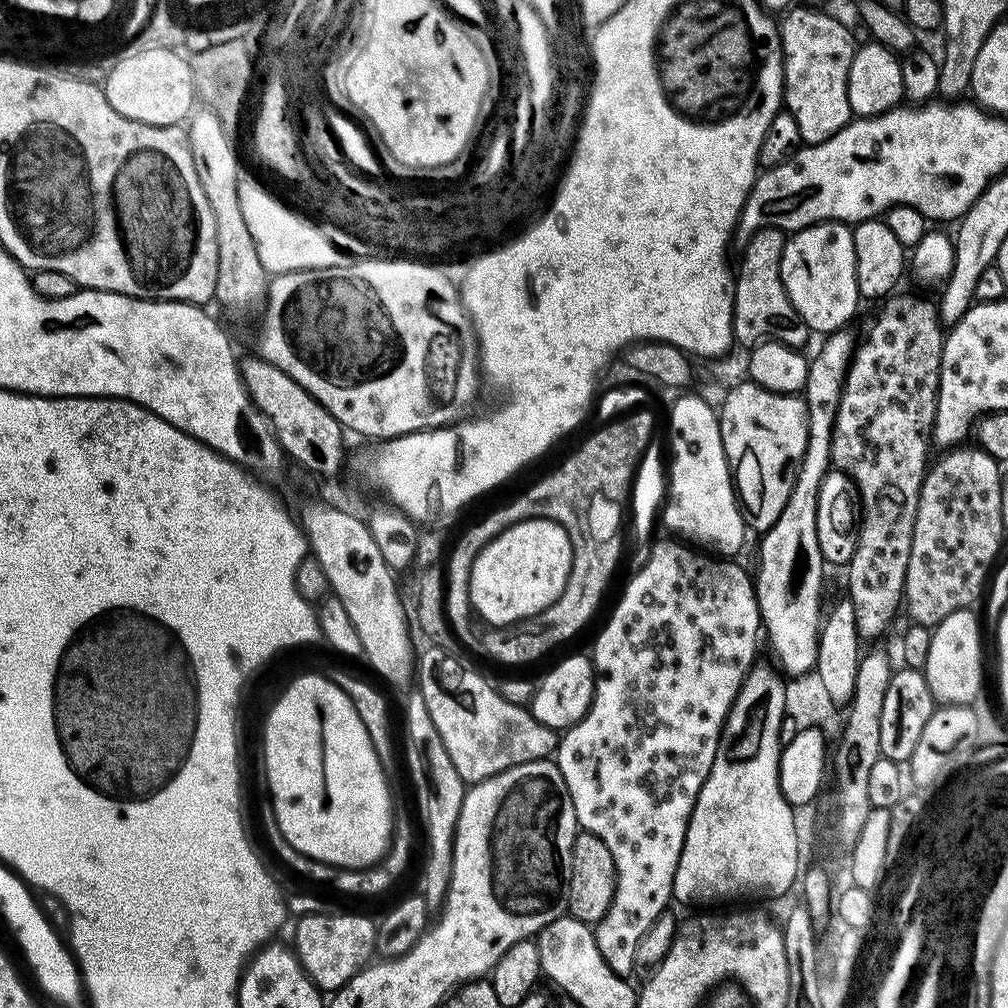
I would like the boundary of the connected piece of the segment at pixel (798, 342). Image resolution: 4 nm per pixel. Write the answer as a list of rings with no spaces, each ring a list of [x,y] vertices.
[[[759,228],[743,245],[744,257],[740,260],[740,273],[737,271],[734,276],[732,298],[732,335],[737,345],[755,346],[766,340],[777,340],[779,344],[803,349],[807,342],[808,323],[790,302],[782,282],[785,243],[786,233],[780,228]]]

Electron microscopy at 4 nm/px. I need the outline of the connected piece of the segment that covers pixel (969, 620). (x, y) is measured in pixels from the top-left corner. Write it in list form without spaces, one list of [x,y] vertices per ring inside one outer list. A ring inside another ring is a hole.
[[[959,608],[931,629],[929,653],[926,654],[922,671],[930,686],[932,699],[937,705],[968,706],[980,692],[980,684],[985,677],[975,664],[974,653],[982,648],[982,641],[980,641],[980,624],[976,621],[974,613],[972,608]]]

